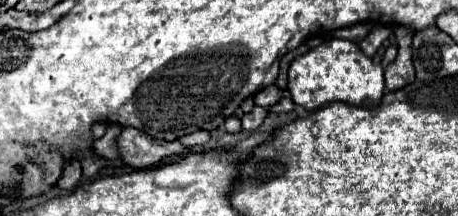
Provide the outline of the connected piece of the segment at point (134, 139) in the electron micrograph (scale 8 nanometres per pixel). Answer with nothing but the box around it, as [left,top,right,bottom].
[117,127,185,169]

